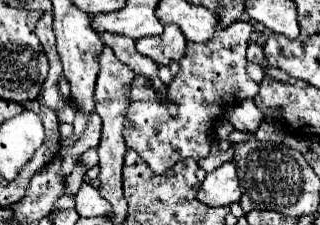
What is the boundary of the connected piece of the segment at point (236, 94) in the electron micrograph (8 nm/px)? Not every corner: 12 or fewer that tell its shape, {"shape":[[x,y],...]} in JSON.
{"shape":[[238,20],[186,44],[168,86],[132,80],[124,140],[152,172],[208,156],[214,122],[254,98]]}

